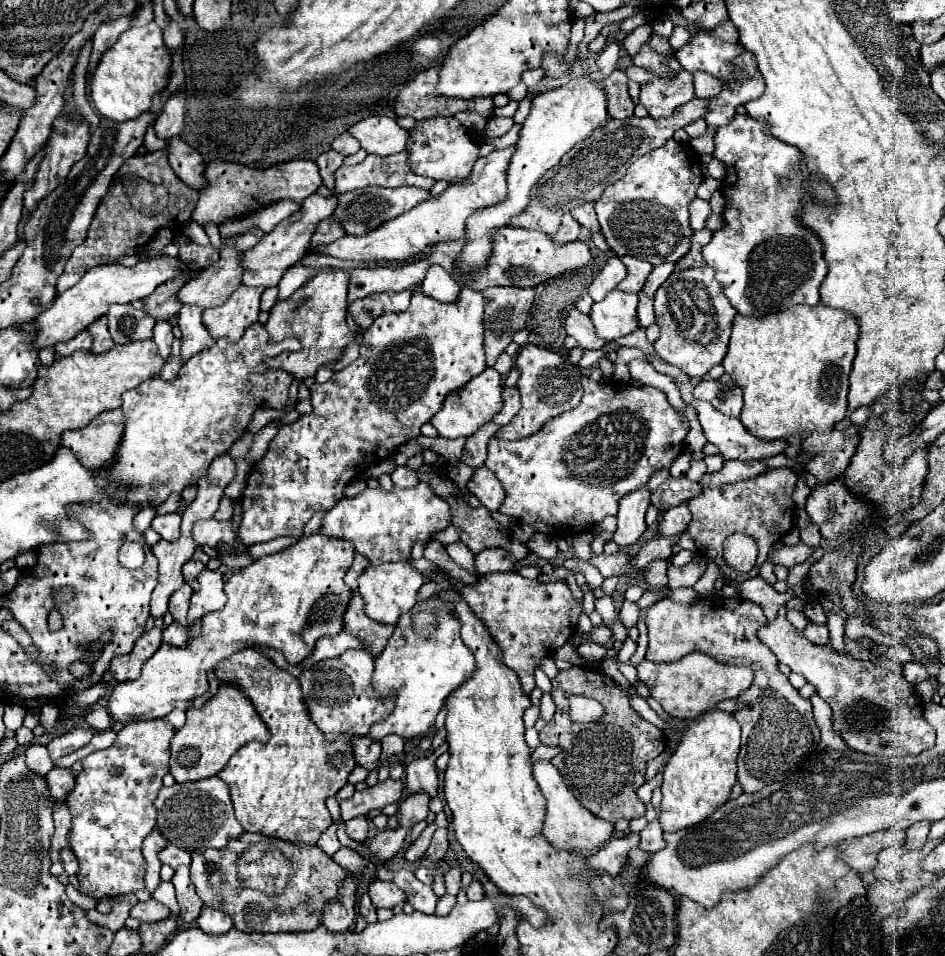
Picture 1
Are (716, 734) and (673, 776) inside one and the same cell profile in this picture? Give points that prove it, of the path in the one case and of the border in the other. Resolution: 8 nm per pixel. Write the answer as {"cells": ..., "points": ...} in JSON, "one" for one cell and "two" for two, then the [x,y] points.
{"cells":"one","points":[[695,755]]}

